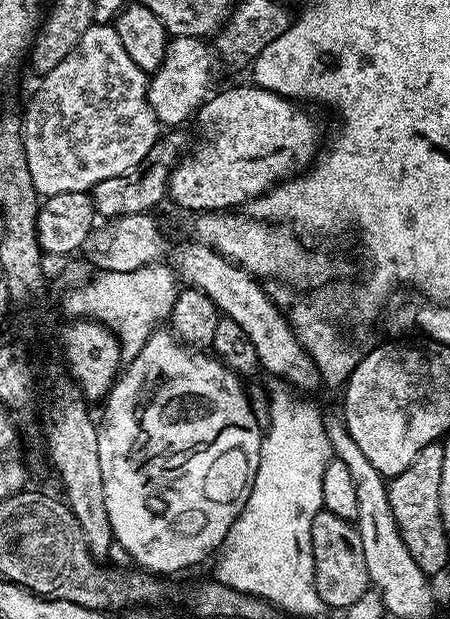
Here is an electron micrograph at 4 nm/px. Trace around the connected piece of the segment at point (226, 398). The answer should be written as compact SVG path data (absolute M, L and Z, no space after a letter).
M171 331L153 332L152 337L146 342L146 346L142 346L142 350L137 356L131 357L127 366L109 388L108 395L103 401L103 404L105 403L104 417L99 417L98 420L99 465L102 466L107 517L110 518L115 543L128 552L129 561L133 565L139 566L143 571L157 574L180 572L183 568L192 568L195 564L202 563L208 555L212 556L228 537L233 522L240 517L241 510L246 506L246 498L250 498L252 483L260 465L262 429L255 421L246 388L240 385L241 377L215 355L204 350L193 350L191 347L179 343Z

